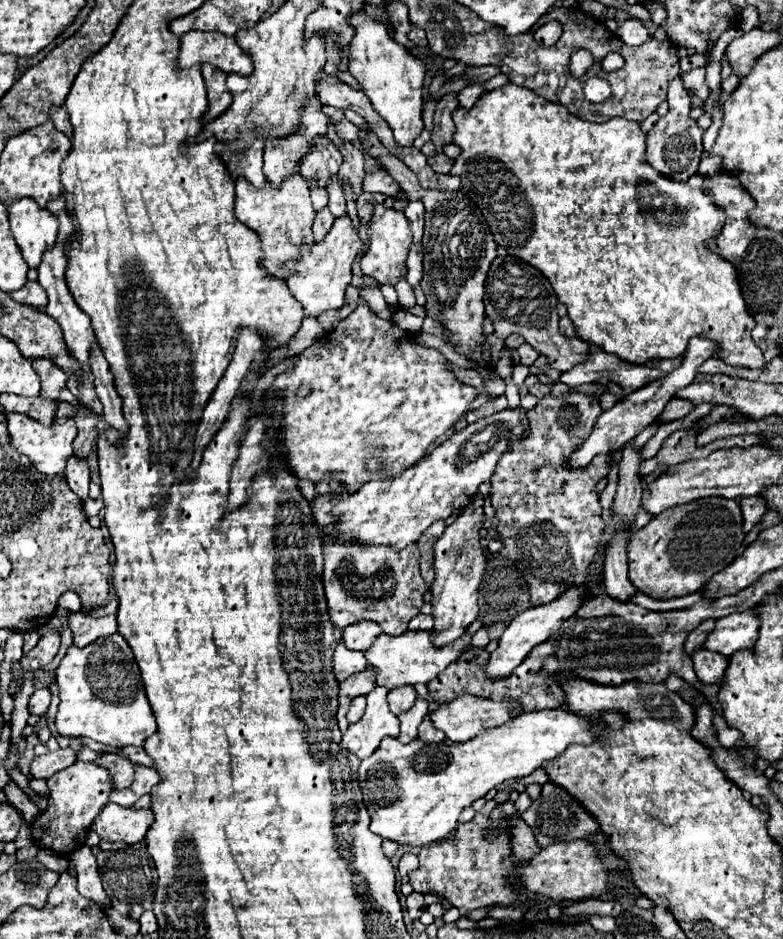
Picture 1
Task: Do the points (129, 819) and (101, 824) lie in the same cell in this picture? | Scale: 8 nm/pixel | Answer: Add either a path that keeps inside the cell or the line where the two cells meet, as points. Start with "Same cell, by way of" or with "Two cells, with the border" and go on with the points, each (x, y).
Same cell, by way of (128, 821), (118, 819)

